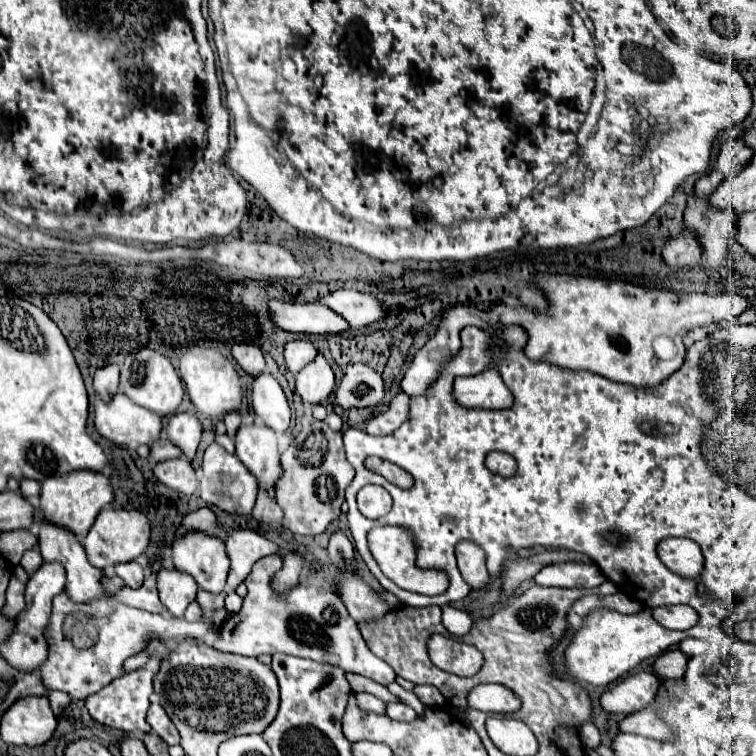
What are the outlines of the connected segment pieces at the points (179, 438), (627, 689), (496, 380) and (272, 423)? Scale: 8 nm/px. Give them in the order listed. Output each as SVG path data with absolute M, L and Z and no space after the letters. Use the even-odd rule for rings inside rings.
M175 413L167 425L169 441L173 441L187 459L195 457L201 439L201 421L193 413Z
M639 671L613 685L609 691L605 691L601 697L601 707L609 713L625 713L625 715L641 711L655 699L657 681L659 679L653 673Z
M495 369L473 377L455 377L453 395L467 409L509 409L513 405L511 391Z
M259 373L253 379L251 405L255 415L265 421L273 431L283 433L289 427L291 409L279 381L271 373Z

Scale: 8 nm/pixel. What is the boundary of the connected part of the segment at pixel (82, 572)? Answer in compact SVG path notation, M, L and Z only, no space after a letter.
M39 521L39 549L45 561L61 561L65 571L67 571L67 585L65 591L69 593L69 597L73 601L91 601L97 597L103 597L103 585L101 585L101 577L105 575L105 571L95 569L93 565L89 565L87 557L85 557L85 549L81 545L81 541L77 541L77 537L73 537L73 533L69 533L67 529L61 529L57 525L49 525L47 521Z

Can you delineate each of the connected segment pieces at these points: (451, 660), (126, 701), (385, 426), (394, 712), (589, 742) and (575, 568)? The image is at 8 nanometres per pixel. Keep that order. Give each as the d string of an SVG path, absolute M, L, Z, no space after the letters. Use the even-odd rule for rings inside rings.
M434 634L429 638L427 653L433 665L461 677L473 677L485 663L481 651L475 645L440 634Z
M141 667L137 671L125 673L123 677L111 681L103 691L87 699L87 711L93 721L107 725L111 729L119 729L125 733L133 733L135 729L141 733L149 733L151 727L145 721L147 709L149 709L149 695L153 693L153 673L147 667Z
M399 393L389 401L387 411L367 421L365 431L369 435L387 435L389 431L395 431L407 419L407 411L409 411L409 395L405 397L405 393Z
M389 703L387 705L387 715L395 721L415 721L417 719L415 711L405 703Z
M585 723L585 725L581 727L581 741L583 741L583 745L589 747L589 749L597 749L597 747L599 747L601 737L599 737L599 731L597 731L597 727L595 727L593 723Z
M553 563L541 569L535 575L535 583L543 587L595 587L601 585L605 577L601 575L599 567L585 565L585 563Z

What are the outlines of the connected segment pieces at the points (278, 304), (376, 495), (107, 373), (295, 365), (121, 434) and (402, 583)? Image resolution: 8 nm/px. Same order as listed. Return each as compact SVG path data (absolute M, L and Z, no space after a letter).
M279 299L267 301L269 319L285 329L295 333L343 333L349 325L341 315L327 309L321 301L313 303L285 303Z
M367 485L367 487L363 487L363 489L357 493L357 505L359 505L359 511L361 511L365 517L379 519L379 517L383 517L383 515L389 513L393 501L391 501L389 493L387 493L383 487Z
M103 365L103 369L97 369L93 385L103 399L113 395L119 387L119 365Z
M307 339L289 341L285 345L285 363L293 375L297 375L307 363L311 363L315 359L315 355L317 355L317 349Z
M115 393L107 403L95 397L96 431L115 445L147 445L161 433L161 417L129 401L125 393Z
M375 527L369 533L369 541L371 541L371 551L373 551L375 561L379 563L379 567L383 569L383 573L387 573L387 577L391 581L395 581L399 587L428 596L441 594L448 588L449 580L444 572L435 569L425 570L417 567L415 545L409 539L409 533L405 529L399 529L399 527Z

